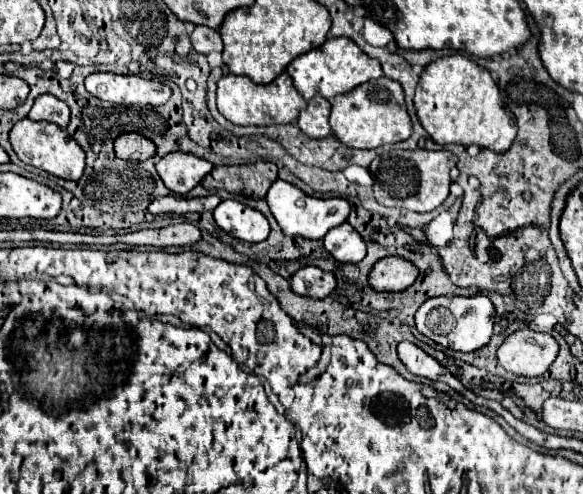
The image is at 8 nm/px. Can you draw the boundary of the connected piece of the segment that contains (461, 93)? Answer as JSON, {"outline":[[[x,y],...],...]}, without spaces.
{"outline":[[[462,54],[434,60],[422,74],[414,96],[420,124],[438,144],[476,144],[494,152],[506,152],[516,138],[516,124],[508,116],[500,90],[490,72]]]}

